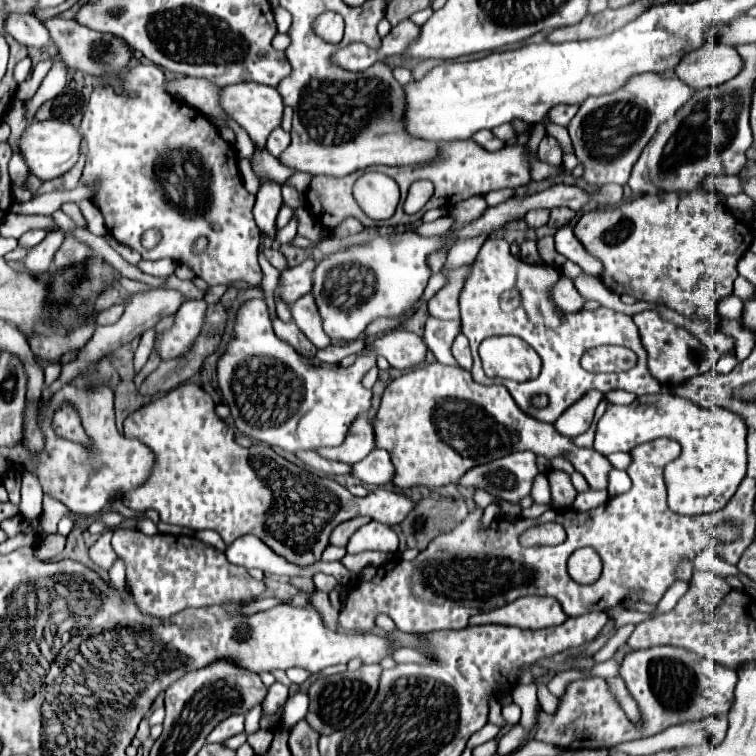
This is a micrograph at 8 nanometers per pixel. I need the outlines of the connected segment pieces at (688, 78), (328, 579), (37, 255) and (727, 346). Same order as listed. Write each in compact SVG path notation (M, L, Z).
M705 44L691 54L685 54L675 68L675 76L687 86L701 90L705 86L719 86L741 72L741 56L735 48L721 44Z
M315 574L313 584L323 592L331 592L337 586L337 580L333 576L329 576L329 574Z
M47 232L45 240L39 242L35 248L31 248L29 256L25 258L25 266L33 276L45 274L51 268L51 260L53 254L59 250L63 242L63 234L61 232Z
M715 334L715 336L713 336L713 342L715 342L715 348L717 348L721 354L729 354L729 352L733 352L733 348L735 348L733 338L723 336L723 334Z

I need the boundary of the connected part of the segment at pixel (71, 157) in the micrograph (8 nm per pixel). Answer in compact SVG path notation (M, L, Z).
M43 120L43 122L31 122L25 132L21 134L19 142L19 154L23 156L25 164L29 166L29 172L37 176L39 180L53 180L63 176L79 158L81 148L81 136L75 126L59 120Z

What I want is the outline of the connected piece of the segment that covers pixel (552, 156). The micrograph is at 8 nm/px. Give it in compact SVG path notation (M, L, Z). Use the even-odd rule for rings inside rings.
M546 136L542 139L537 154L541 161L549 164L560 165L562 163L563 151L558 141L552 136Z

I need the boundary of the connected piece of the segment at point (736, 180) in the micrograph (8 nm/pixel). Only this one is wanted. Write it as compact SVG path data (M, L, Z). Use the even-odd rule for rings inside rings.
M711 174L705 178L703 182L711 192L717 190L719 194L723 196L729 196L729 194L739 194L743 192L741 190L741 178L739 176L725 176L725 174Z

